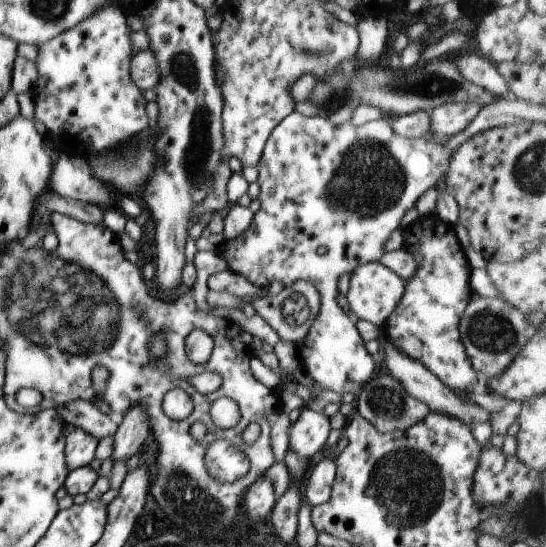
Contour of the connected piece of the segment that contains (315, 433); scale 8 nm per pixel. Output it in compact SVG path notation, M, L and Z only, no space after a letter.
M309 408L303 409L295 425L290 428L289 447L298 454L299 458L309 460L312 456L315 456L319 450L324 449L329 434L331 434L331 427L328 416Z

